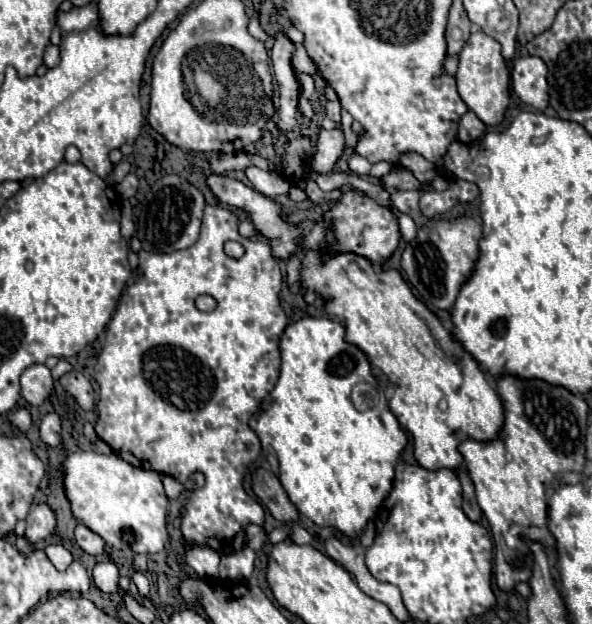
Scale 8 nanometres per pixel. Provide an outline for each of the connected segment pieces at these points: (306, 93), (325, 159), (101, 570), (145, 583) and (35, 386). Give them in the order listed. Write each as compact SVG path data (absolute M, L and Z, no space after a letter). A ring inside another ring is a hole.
M296 73L300 83L300 96L310 99L315 93L315 82L311 75L306 73Z
M322 129L316 141L316 151L312 157L312 169L316 173L330 173L336 165L336 161L346 151L346 139L340 129Z
M102 561L102 563L96 563L94 571L92 571L92 579L94 579L94 585L104 591L104 593L116 593L116 587L118 587L118 569L112 561Z
M135 571L135 573L131 577L131 580L136 585L142 602L147 600L149 597L150 584L145 575L142 574L141 572Z
M30 365L20 375L20 387L22 387L20 393L28 401L28 405L40 405L42 401L48 399L54 387L50 369L46 365Z

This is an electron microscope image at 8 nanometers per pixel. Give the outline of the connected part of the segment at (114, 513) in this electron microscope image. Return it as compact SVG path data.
M76 451L64 457L64 491L72 505L72 515L100 535L112 549L132 551L132 553L160 553L168 539L166 533L166 505L168 499L164 495L164 487L160 475L156 471L146 471L140 467L132 467L118 455L102 455L96 451Z

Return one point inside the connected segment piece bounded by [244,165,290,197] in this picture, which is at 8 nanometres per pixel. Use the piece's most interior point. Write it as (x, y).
(267, 182)

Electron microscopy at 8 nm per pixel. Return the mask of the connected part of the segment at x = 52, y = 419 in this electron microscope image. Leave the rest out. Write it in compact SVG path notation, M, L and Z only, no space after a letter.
M46 413L40 423L40 437L50 447L56 447L60 443L60 417L56 413Z

